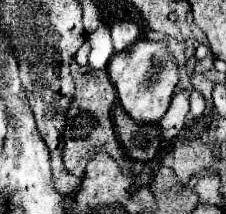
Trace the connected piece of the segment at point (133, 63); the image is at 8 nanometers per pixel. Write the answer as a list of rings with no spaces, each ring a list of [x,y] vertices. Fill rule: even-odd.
[[[140,38],[128,50],[112,56],[108,64],[108,76],[118,90],[118,98],[124,110],[138,122],[158,122],[174,96],[178,82],[178,68],[170,50],[162,42]]]

